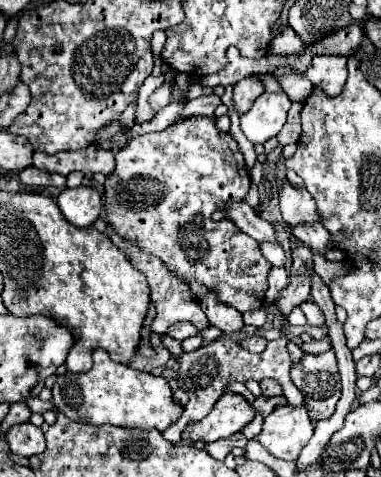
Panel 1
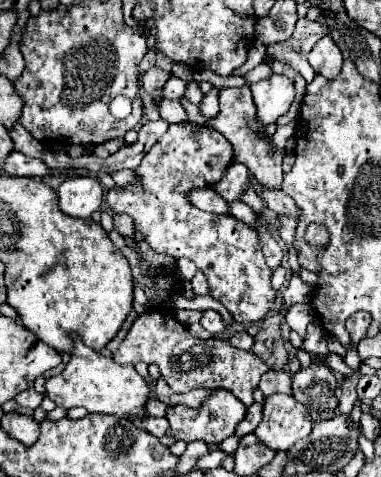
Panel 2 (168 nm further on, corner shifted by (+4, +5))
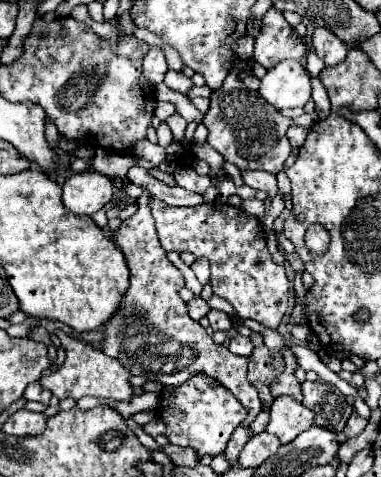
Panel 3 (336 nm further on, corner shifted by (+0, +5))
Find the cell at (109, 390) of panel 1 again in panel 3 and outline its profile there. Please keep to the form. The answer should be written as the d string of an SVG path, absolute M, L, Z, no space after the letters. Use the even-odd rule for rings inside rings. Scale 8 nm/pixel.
M57 330L57 338L61 342L61 346L67 352L67 358L63 362L63 366L59 370L55 370L51 376L41 378L41 386L51 390L53 396L61 398L73 398L79 400L83 396L93 396L93 398L111 398L111 400L119 400L119 402L129 402L135 394L133 384L129 382L131 372L119 364L119 360L109 358L107 354L103 354L101 350L93 350L91 346L67 336L63 330Z

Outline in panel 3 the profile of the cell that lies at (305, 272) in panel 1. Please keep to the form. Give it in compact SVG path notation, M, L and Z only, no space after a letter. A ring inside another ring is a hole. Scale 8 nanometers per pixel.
M253 332L251 342L255 344L253 354L249 356L249 380L251 384L255 384L255 388L259 390L259 398L263 402L263 406L271 406L273 396L269 392L269 384L285 370L285 362L281 354L273 354L265 342L263 336L259 332Z

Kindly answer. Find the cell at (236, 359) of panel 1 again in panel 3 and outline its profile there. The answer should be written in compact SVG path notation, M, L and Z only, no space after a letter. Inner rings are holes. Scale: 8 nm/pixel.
M139 198L137 204L139 210L121 222L115 232L117 246L123 250L131 270L131 286L119 312L115 312L113 320L109 320L103 328L103 352L119 360L135 376L155 380L169 388L177 388L197 374L211 376L221 386L231 390L235 398L239 398L249 412L243 424L251 424L261 410L261 400L255 386L247 380L249 358L237 356L229 352L229 348L215 344L205 328L189 318L185 312L187 304L177 294L177 290L185 286L183 274L167 260L159 244L155 220L149 212L149 200Z

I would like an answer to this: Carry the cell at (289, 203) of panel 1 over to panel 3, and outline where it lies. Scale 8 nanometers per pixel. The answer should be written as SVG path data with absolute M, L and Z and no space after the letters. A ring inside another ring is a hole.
M241 60L235 62L235 68L231 68L231 76L227 76L223 86L211 94L211 108L203 118L203 124L209 128L207 142L239 170L247 170L251 162L257 162L257 168L279 174L291 154L291 144L285 130L293 124L293 120L285 118L281 112L275 112L275 108L271 108L259 92L245 88L245 84L237 80L239 70L243 70Z

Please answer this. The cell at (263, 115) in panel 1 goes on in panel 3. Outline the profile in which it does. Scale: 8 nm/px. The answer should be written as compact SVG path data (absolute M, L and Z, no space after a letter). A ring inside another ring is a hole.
M283 60L261 78L259 94L275 108L299 108L311 98L309 72L295 60Z

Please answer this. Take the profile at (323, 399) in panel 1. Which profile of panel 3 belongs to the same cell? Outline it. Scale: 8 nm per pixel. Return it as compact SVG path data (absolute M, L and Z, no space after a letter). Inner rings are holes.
M316 380L303 382L303 406L315 412L315 424L321 428L329 428L333 432L341 432L347 418L353 412L353 406L345 400L345 396L332 384Z

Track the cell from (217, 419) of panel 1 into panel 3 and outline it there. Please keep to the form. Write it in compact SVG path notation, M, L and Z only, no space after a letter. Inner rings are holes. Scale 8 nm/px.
M193 376L187 384L179 388L165 388L157 414L167 422L165 436L171 444L177 446L191 446L201 456L205 454L221 454L233 434L233 430L245 420L247 410L243 404L217 380L209 376Z

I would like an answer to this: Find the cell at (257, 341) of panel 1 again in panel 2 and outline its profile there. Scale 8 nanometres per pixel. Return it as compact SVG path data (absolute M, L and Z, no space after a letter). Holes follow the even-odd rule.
M235 332L235 334L229 338L229 342L231 342L235 348L239 348L239 350L251 350L251 346L253 346L253 338L251 338L247 332Z

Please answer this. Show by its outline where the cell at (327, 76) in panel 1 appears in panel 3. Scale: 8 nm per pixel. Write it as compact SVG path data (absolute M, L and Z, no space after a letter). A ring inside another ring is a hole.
M317 28L313 32L311 44L313 44L317 56L325 62L325 66L341 64L347 56L347 46L333 32L327 32L325 28Z

